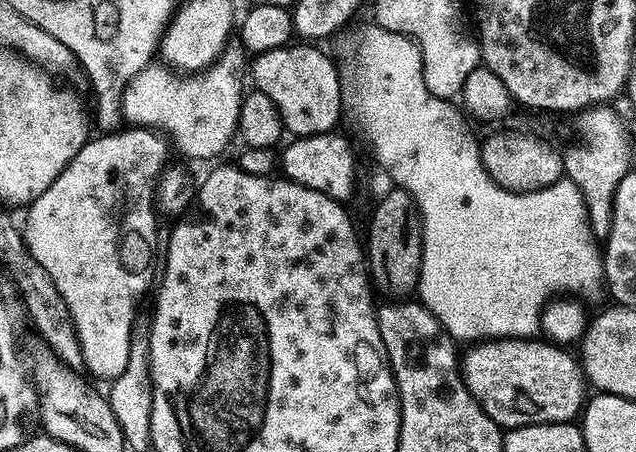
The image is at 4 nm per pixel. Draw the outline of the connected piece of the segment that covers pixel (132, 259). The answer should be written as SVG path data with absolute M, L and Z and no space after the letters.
M136 125L125 130L129 131L117 131L114 135L101 135L85 142L49 188L28 204L23 226L29 255L47 269L47 277L51 277L55 289L59 289L59 297L67 301L77 330L84 370L104 381L115 380L127 366L129 341L139 315L137 302L149 287L145 276L149 267L149 243L141 239L153 223L149 214L155 211L155 189L149 185L149 175L157 179L153 171L160 176L157 163L165 163L161 159L162 136L158 132Z

